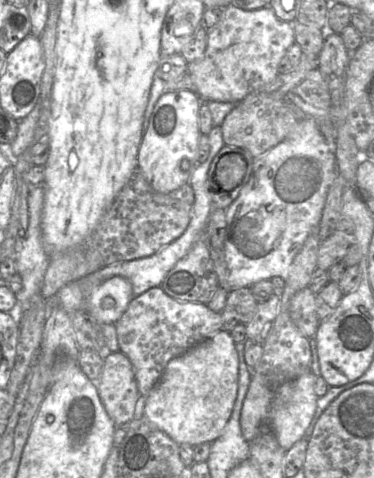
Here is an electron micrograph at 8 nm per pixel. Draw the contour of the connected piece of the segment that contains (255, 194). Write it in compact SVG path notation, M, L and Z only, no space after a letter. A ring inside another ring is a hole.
M307 116L298 120L282 142L254 158L248 183L225 213L224 256L231 289L250 288L260 280L270 280L275 276L286 282L295 256L320 223L329 187L337 175L335 145L336 142L332 145L325 137L319 122Z

